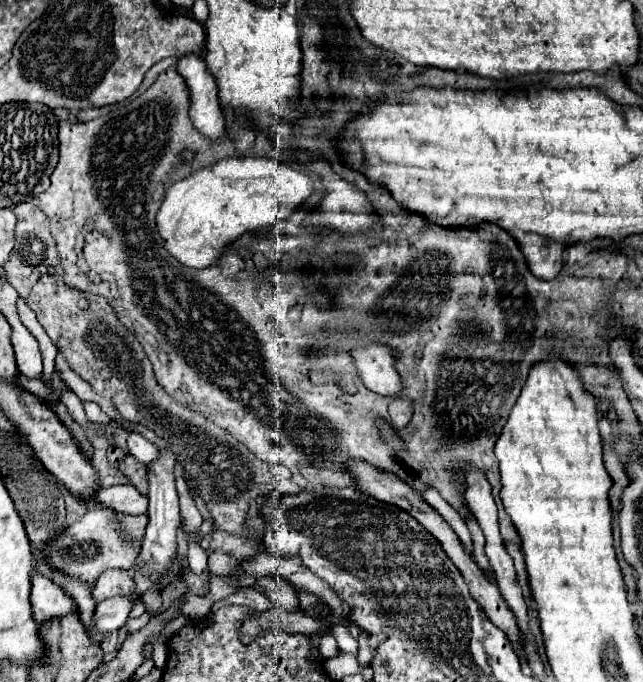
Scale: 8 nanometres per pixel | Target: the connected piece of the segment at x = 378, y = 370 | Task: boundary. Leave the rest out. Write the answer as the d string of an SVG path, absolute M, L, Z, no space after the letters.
M370 344L352 352L356 368L364 380L364 386L382 396L394 396L400 392L398 372L394 368L394 354L380 344Z

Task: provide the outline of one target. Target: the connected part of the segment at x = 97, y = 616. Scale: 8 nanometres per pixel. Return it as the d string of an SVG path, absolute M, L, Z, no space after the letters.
M110 598L96 602L94 618L88 626L88 632L96 634L96 632L110 632L120 628L128 618L130 606L132 606L130 598Z

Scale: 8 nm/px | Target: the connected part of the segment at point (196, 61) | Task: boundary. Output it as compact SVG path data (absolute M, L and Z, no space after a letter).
M186 54L178 58L178 72L186 78L192 92L190 118L196 128L208 138L224 136L224 116L218 100L218 86L200 54Z

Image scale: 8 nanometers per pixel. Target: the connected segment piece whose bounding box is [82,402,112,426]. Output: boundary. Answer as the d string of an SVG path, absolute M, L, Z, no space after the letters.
M82 402L84 404L84 410L86 410L86 416L92 420L92 422L98 422L98 424L110 424L112 420L100 410L100 406L96 402Z

